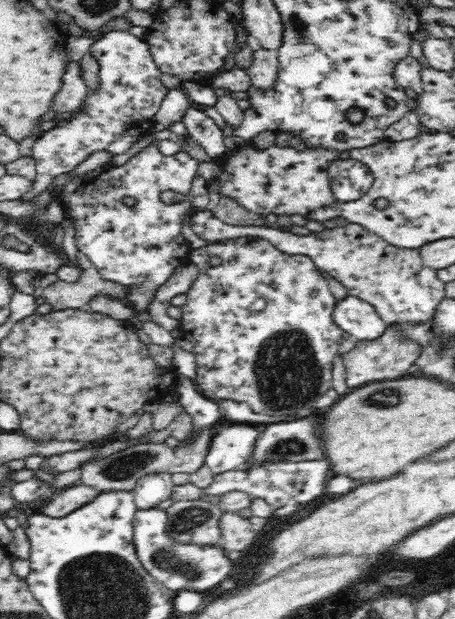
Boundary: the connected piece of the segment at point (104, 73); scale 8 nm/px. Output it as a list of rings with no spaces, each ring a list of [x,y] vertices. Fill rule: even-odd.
[[[111,30],[97,39],[89,52],[99,65],[99,89],[90,91],[83,101],[83,111],[64,125],[51,128],[33,143],[36,171],[33,187],[19,199],[31,199],[49,190],[56,175],[70,172],[94,151],[107,150],[113,155],[127,152],[135,138],[153,129],[155,115],[168,88],[161,82],[162,73],[153,62],[145,39],[127,31]]]

